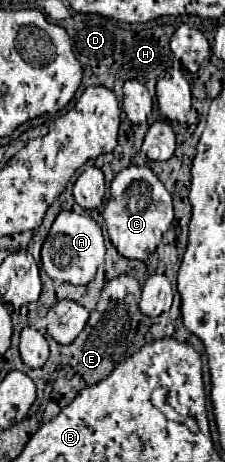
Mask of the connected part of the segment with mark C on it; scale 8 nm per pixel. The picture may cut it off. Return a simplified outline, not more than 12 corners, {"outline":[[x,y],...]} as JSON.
{"outline":[[148,166],[124,168],[104,208],[128,260],[148,260],[174,220]]}

